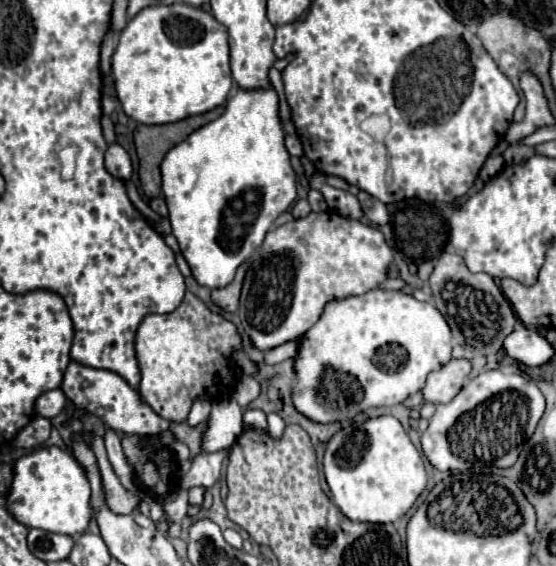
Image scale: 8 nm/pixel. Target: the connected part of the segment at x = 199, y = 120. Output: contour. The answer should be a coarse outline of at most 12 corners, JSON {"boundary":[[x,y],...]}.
{"boundary":[[225,107],[169,125],[137,125],[143,193],[161,195],[159,163]]}

